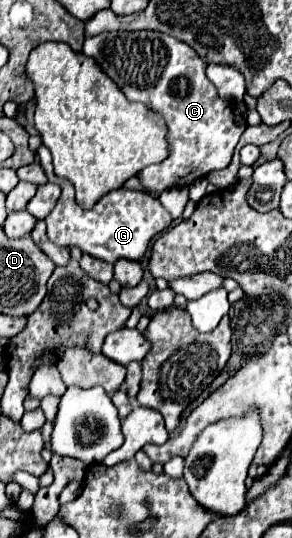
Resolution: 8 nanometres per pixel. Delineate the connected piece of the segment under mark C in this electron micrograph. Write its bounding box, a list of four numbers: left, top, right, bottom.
[82,30,244,194]

